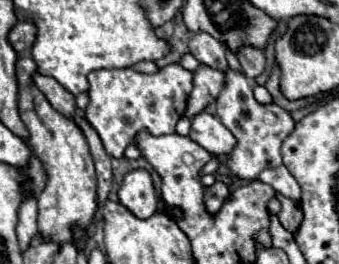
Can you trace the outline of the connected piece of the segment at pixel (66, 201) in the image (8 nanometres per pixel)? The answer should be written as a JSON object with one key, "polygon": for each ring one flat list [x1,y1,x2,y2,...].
{"polygon":[[18,57,16,77,18,77,18,109,20,117,30,131,30,149,40,157,46,167,48,181,38,197,38,231,42,239,54,239,58,245,72,243,72,225,84,229,96,213,96,173,88,151,86,137,82,129,60,115,48,99,36,89,32,77,36,73,36,63,32,57]]}

